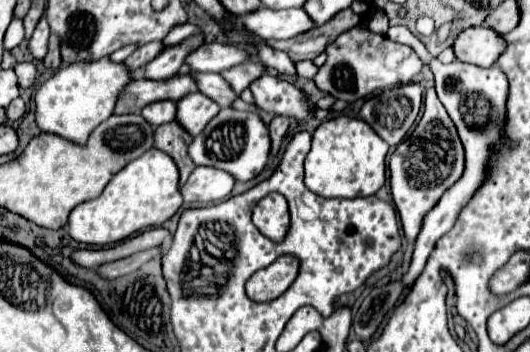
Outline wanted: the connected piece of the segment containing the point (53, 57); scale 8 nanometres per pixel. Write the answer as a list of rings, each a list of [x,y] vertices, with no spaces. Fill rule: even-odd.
[[[52,32],[50,34],[50,50],[48,50],[46,58],[44,58],[44,64],[50,66],[50,68],[58,68],[60,62],[62,62],[60,60],[60,38]]]

